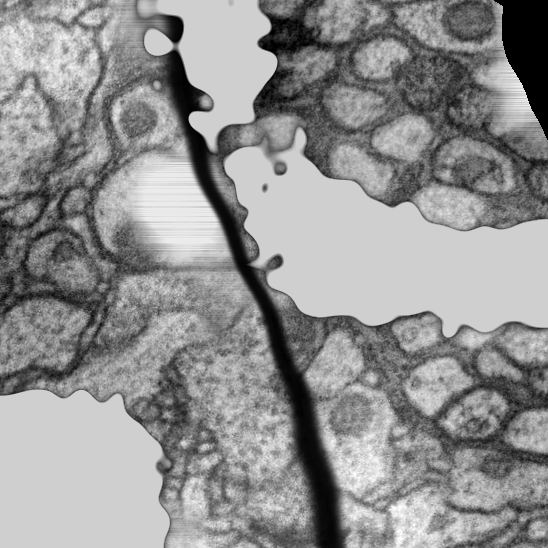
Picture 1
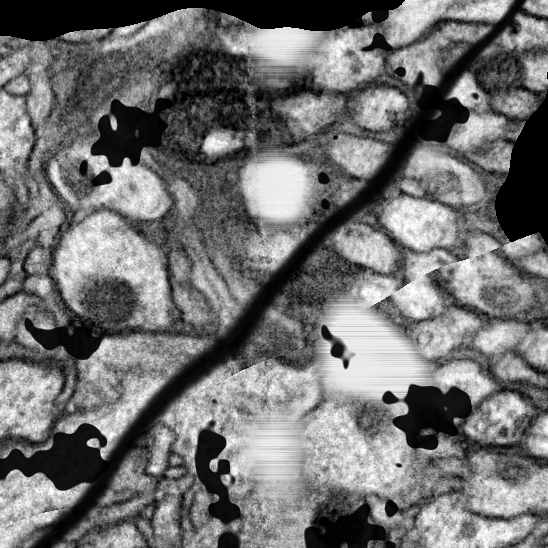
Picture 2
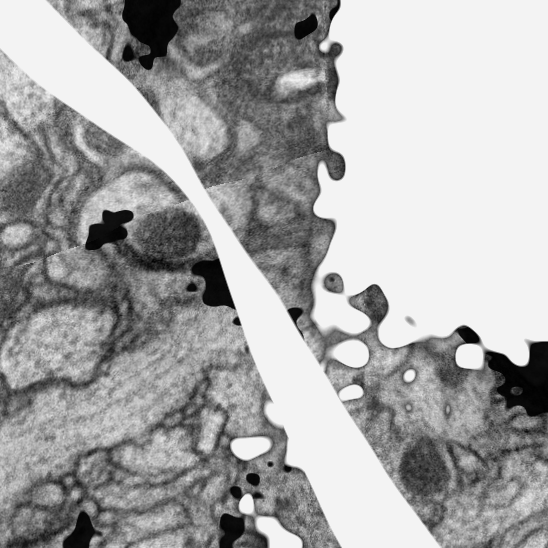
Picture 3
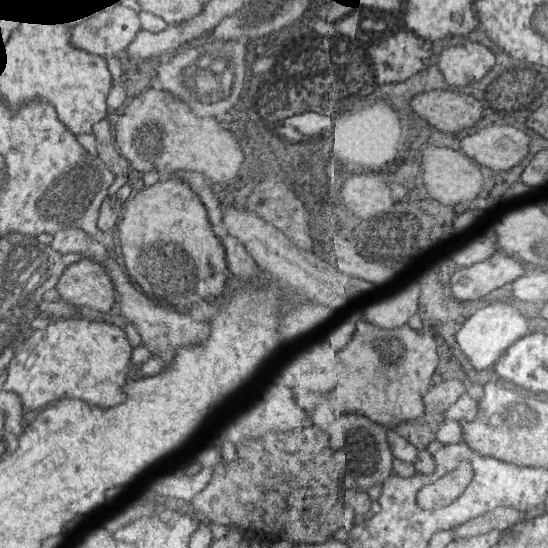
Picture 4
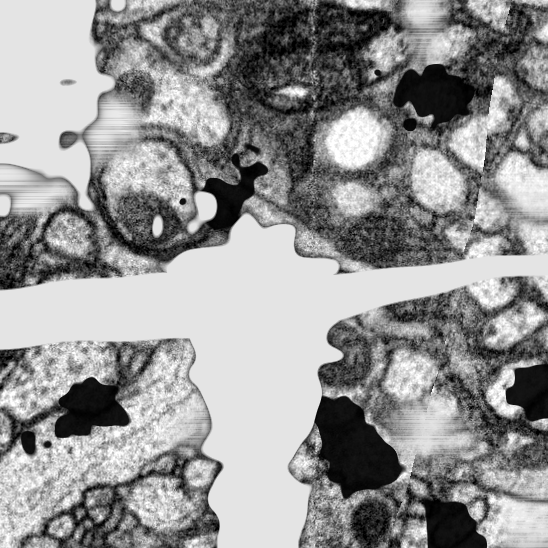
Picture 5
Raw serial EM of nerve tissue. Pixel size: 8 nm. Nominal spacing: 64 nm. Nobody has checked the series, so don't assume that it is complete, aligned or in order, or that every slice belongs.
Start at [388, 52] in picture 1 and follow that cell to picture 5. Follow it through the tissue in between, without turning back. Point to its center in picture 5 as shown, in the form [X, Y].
[448, 47]

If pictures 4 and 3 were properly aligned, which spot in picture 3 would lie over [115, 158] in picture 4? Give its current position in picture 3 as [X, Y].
[64, 152]

